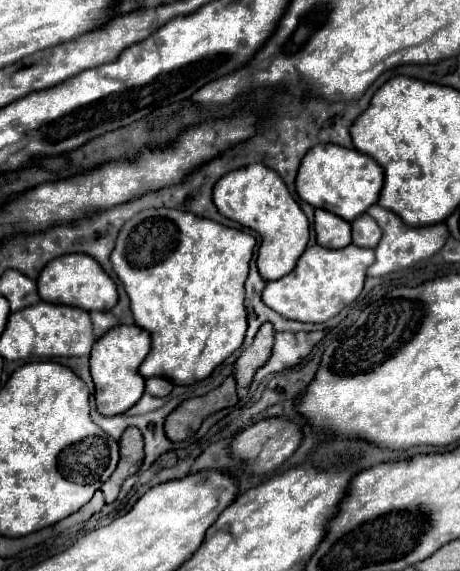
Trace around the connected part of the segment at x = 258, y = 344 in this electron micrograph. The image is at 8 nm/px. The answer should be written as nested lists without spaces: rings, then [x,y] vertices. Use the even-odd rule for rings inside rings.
[[[265,322],[261,326],[261,330],[257,332],[253,344],[237,358],[237,362],[235,362],[235,380],[237,380],[239,398],[243,398],[247,394],[247,388],[249,388],[255,372],[269,360],[271,348],[273,348],[273,336],[275,336],[273,326],[269,322]]]

